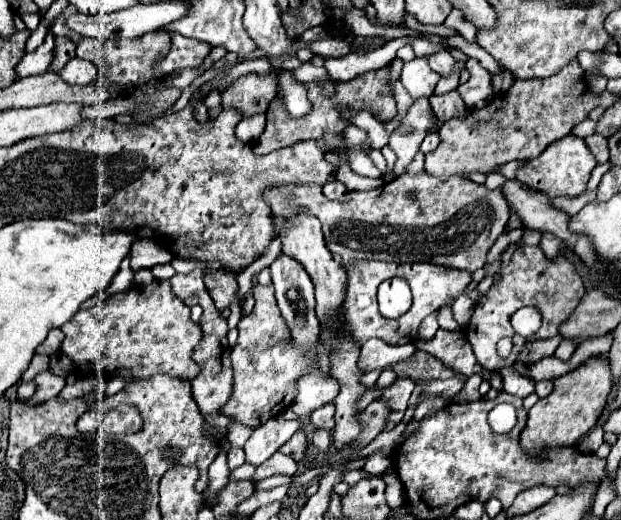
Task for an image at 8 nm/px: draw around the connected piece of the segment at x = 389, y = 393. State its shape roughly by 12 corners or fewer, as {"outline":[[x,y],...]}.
{"outline":[[398,375],[384,389],[382,399],[390,399],[394,411],[406,411],[414,381]]}

